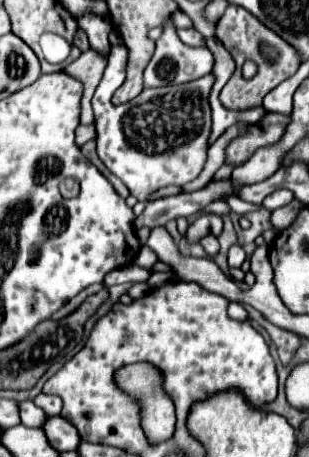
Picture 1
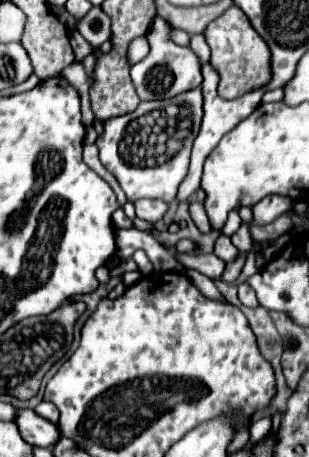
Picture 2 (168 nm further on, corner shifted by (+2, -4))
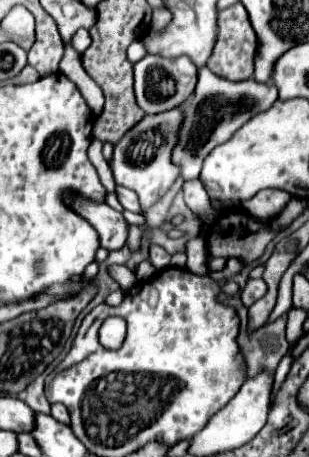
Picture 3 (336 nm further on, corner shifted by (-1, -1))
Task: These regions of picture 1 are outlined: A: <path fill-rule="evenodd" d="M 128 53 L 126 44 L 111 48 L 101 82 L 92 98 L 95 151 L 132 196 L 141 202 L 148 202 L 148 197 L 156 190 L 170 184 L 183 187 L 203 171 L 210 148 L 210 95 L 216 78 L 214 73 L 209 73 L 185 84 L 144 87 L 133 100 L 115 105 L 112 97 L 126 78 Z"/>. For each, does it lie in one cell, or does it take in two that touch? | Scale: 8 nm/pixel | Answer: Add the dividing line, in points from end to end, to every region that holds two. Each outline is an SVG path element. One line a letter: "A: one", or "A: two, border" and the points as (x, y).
A: one

